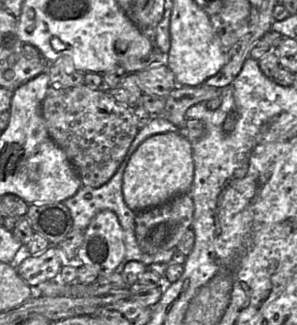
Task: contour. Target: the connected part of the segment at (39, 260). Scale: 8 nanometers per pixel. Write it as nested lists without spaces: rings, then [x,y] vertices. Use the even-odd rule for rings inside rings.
[[[50,245],[43,253],[25,258],[17,268],[18,275],[31,287],[55,279],[68,260],[65,252],[55,245]]]

